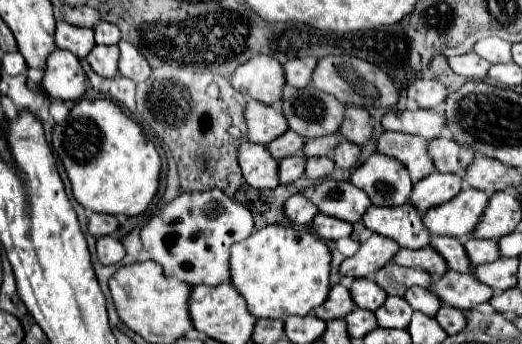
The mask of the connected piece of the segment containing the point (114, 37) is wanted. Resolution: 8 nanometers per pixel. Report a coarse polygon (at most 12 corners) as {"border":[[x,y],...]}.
{"border":[[111,22],[95,26],[97,44],[117,44],[119,28]]}

